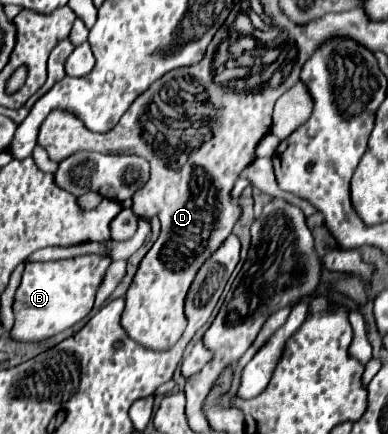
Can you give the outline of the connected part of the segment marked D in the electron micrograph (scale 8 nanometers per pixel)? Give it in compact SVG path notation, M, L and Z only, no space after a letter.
M171 72L163 78L138 96L121 116L119 124L105 134L89 132L71 112L51 112L41 126L41 146L55 162L75 152L91 150L103 154L135 154L151 164L151 178L133 194L132 210L138 218L157 216L161 220L161 236L137 268L125 294L127 306L121 320L127 334L151 350L169 350L183 336L187 328L183 314L185 294L201 262L209 258L211 250L221 246L241 214L239 206L231 204L229 192L241 170L255 160L255 146L269 132L273 104L283 94L283 88L277 88L243 94L243 100L229 98L229 112L207 116L207 134L201 144L189 152L189 160L181 160L181 142L169 124L171 116L161 114L161 108L155 106L159 92L169 88L169 80L177 80L179 76Z

